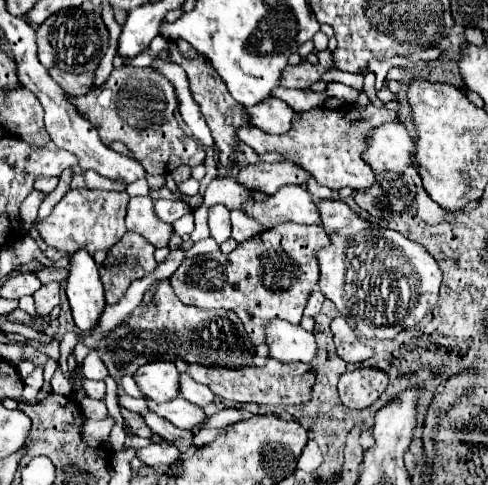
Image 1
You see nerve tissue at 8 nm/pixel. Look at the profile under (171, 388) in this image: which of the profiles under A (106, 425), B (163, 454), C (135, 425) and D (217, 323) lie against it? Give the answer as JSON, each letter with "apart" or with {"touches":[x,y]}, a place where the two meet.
{"A":"apart","B":"apart","C":"apart","D":{"touches":[156,361]}}

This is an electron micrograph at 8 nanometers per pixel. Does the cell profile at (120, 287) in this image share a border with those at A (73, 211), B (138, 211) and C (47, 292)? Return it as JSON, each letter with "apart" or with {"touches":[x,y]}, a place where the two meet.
{"A":{"touches":[119,239]},"B":{"touches":[143,237]},"C":"apart"}

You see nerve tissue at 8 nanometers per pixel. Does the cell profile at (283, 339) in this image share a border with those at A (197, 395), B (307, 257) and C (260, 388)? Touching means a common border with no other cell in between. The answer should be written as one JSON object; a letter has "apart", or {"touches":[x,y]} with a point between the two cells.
{"A":"apart","B":{"touches":[279,319]},"C":{"touches":[289,362]}}

